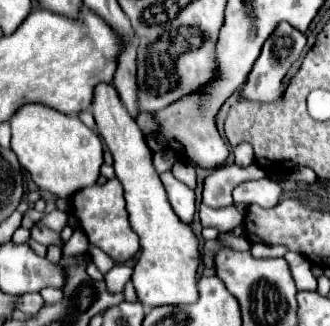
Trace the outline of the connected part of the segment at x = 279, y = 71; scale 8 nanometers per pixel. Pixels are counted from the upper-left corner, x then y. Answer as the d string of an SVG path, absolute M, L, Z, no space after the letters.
M286 21L278 23L274 33L266 39L262 53L260 53L258 61L254 63L250 75L248 75L242 97L256 99L256 101L278 101L278 97L282 97L282 79L284 79L286 71L290 69L290 65L300 57L304 47L306 47L306 35L304 33L300 33L298 29L294 29Z

